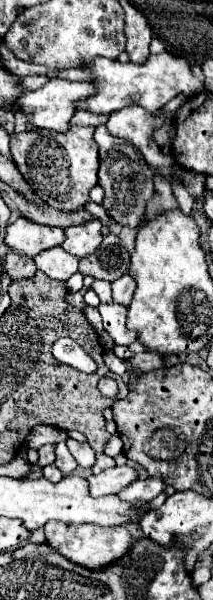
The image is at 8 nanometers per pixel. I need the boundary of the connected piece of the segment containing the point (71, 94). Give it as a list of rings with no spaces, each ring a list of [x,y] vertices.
[[[51,79],[41,89],[25,93],[25,97],[21,97],[21,105],[29,109],[27,121],[35,127],[65,133],[71,127],[69,121],[77,111],[77,103],[95,93],[97,89],[91,83]]]

